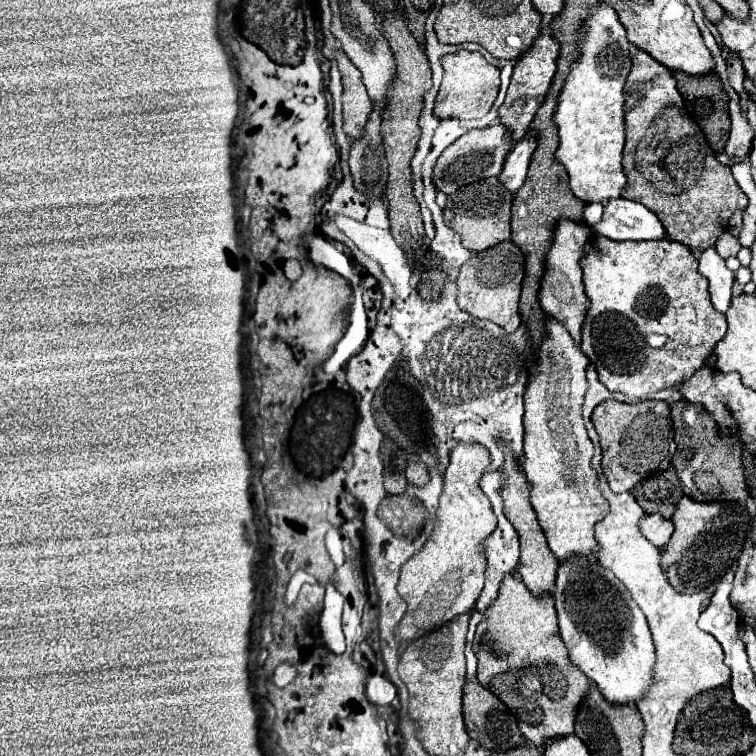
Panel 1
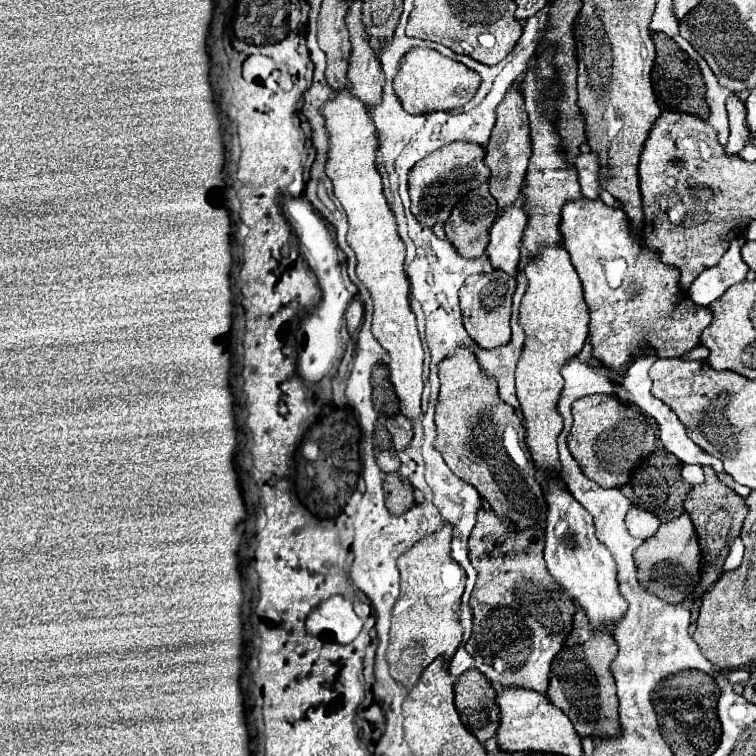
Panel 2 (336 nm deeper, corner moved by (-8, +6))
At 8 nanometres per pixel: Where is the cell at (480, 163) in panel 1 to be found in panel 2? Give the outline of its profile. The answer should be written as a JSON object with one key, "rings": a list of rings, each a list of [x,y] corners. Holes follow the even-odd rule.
{"rings":[[[449,142],[441,150],[431,152],[421,162],[417,162],[409,172],[409,196],[411,212],[421,224],[435,226],[437,222],[447,222],[453,206],[469,190],[477,188],[491,176],[485,164],[485,148],[475,142]]]}

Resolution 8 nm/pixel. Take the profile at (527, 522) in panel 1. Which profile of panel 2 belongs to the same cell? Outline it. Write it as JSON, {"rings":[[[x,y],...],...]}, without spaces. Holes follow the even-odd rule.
{"rings":[[[457,348],[457,352],[445,358],[439,366],[441,392],[435,408],[435,424],[437,424],[437,450],[441,452],[447,466],[467,484],[475,486],[477,492],[485,498],[491,510],[501,518],[509,520],[517,530],[527,530],[531,526],[543,526],[543,488],[535,478],[535,468],[525,446],[525,428],[517,418],[515,410],[501,402],[497,396],[497,384],[481,374],[477,360],[469,350]]]}

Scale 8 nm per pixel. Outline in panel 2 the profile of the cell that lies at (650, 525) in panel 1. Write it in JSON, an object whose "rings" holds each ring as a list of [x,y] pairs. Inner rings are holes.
{"rings":[[[633,506],[633,508],[629,510],[629,514],[627,514],[625,524],[627,524],[629,532],[631,532],[635,538],[647,540],[647,538],[651,538],[653,534],[657,534],[657,530],[659,530],[659,526],[661,526],[661,520],[659,520],[659,516],[655,516],[653,512]]]}

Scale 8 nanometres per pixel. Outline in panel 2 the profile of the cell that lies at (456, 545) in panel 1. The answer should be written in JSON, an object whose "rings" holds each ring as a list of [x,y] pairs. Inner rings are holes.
{"rings":[[[445,524],[441,530],[419,540],[397,560],[401,572],[401,596],[391,612],[387,662],[393,678],[405,688],[411,688],[437,656],[451,660],[463,640],[459,608],[467,574],[463,566],[451,558],[451,540],[453,526]]]}

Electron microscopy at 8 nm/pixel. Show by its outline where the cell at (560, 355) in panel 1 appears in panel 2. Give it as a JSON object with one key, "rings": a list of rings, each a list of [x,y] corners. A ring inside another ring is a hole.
{"rings":[[[543,248],[541,258],[529,260],[525,274],[529,286],[521,300],[521,326],[527,338],[515,380],[517,398],[525,418],[525,444],[541,474],[541,482],[545,482],[545,478],[561,478],[557,454],[557,436],[563,430],[563,416],[557,410],[557,400],[563,390],[561,368],[583,350],[589,316],[583,300],[581,280],[565,248]]]}

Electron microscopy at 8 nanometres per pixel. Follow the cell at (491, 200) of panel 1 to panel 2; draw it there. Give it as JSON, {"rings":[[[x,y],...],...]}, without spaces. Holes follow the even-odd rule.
{"rings":[[[483,182],[453,208],[449,220],[445,222],[447,238],[461,256],[481,258],[487,250],[489,228],[497,214],[497,200],[491,196],[489,184]]]}

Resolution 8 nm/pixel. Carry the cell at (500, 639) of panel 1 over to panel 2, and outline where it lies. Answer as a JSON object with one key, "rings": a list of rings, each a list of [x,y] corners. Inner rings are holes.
{"rings":[[[481,510],[473,538],[469,538],[469,558],[479,578],[471,598],[473,634],[465,642],[465,650],[473,654],[477,670],[487,680],[539,694],[547,694],[551,662],[571,634],[573,614],[577,612],[575,602],[565,598],[561,586],[553,582],[543,560],[543,548],[543,530],[523,530],[517,534],[493,510]]]}

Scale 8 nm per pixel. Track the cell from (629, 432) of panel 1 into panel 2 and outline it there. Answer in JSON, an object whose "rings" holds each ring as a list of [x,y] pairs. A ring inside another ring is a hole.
{"rings":[[[593,394],[573,402],[573,428],[567,438],[569,452],[579,462],[583,474],[603,488],[623,486],[633,470],[655,450],[657,426],[641,412],[621,404],[615,396]]]}

